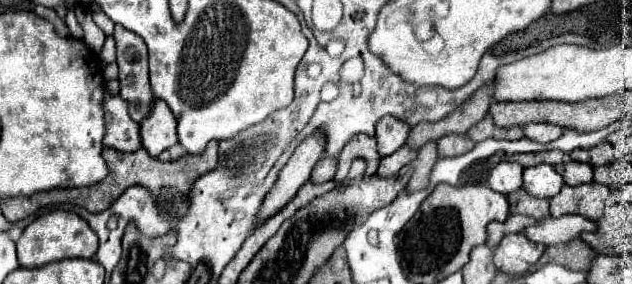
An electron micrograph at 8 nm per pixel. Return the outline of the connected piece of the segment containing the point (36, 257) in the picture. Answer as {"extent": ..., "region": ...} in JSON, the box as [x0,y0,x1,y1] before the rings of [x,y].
{"extent":[17,210,99,268],"region":[[[51,210],[35,218],[17,240],[19,264],[23,268],[37,268],[65,258],[93,258],[99,248],[99,238],[81,216],[69,210]]]}

